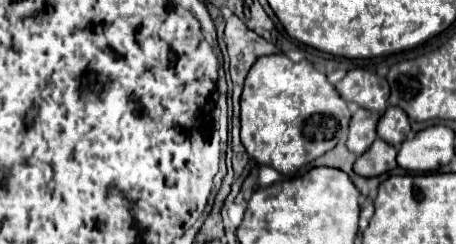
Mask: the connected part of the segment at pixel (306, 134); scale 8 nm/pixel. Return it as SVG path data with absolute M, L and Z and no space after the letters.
M272 54L258 58L256 66L252 66L244 82L240 106L242 106L240 138L246 152L256 162L272 166L282 174L294 174L302 166L310 164L318 156L332 150L340 142L340 138L348 134L348 122L350 122L348 106L336 92L336 88L326 80L326 74L318 72L308 60L292 62L286 54Z

